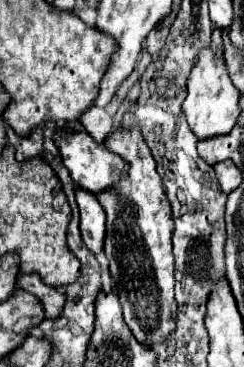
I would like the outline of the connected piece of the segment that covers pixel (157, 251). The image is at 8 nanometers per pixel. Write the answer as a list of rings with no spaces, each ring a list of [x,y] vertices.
[[[116,129],[110,137],[106,137],[104,145],[118,153],[124,161],[128,161],[130,171],[120,179],[112,189],[98,193],[98,201],[106,211],[106,245],[104,253],[108,257],[108,269],[112,279],[118,285],[118,297],[124,313],[124,321],[130,327],[136,341],[146,347],[152,347],[160,341],[166,341],[170,333],[176,329],[176,299],[174,299],[174,257],[172,257],[172,213],[170,203],[166,199],[160,175],[156,173],[156,161],[140,135],[138,129]]]

